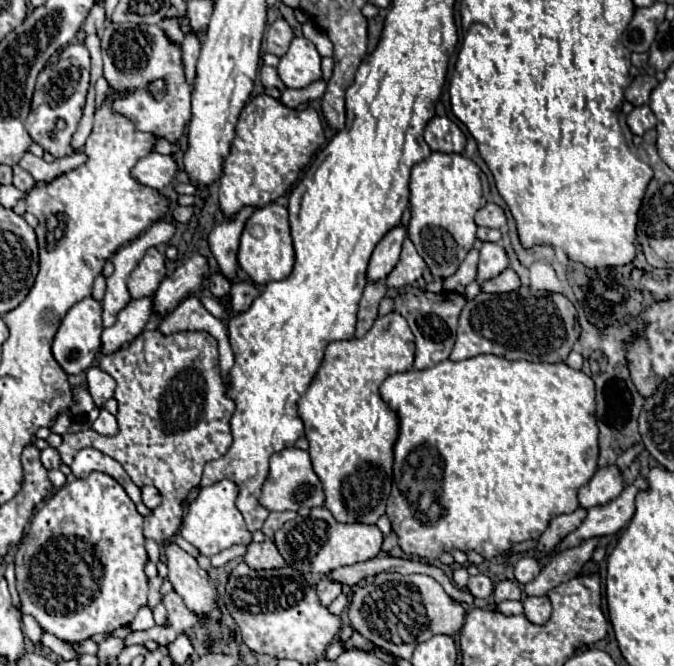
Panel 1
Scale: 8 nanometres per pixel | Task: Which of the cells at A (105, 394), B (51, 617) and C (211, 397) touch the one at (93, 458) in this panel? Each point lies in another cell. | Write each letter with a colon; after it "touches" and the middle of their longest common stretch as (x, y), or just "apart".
A: apart
B: touches (113, 479)
C: touches (109, 457)

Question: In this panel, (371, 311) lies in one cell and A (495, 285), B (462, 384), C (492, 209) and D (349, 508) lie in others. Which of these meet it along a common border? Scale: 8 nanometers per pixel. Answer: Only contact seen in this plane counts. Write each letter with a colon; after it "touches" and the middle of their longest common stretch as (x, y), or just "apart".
A: apart
B: apart
C: apart
D: touches (368, 329)

